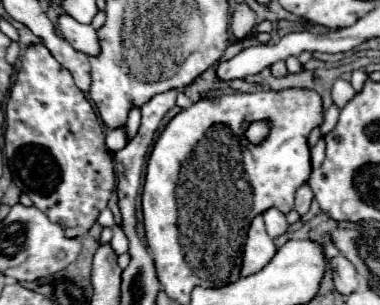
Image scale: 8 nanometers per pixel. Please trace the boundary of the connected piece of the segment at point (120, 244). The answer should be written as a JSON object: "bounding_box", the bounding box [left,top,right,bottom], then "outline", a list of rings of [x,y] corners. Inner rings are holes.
{"bounding_box":[110,224,128,254],"outline":[[[114,224],[112,230],[114,230],[114,238],[112,238],[110,244],[112,244],[112,248],[114,248],[116,254],[124,254],[128,250],[128,238],[126,238],[126,234],[124,234],[124,230],[122,230],[120,224]]]}

